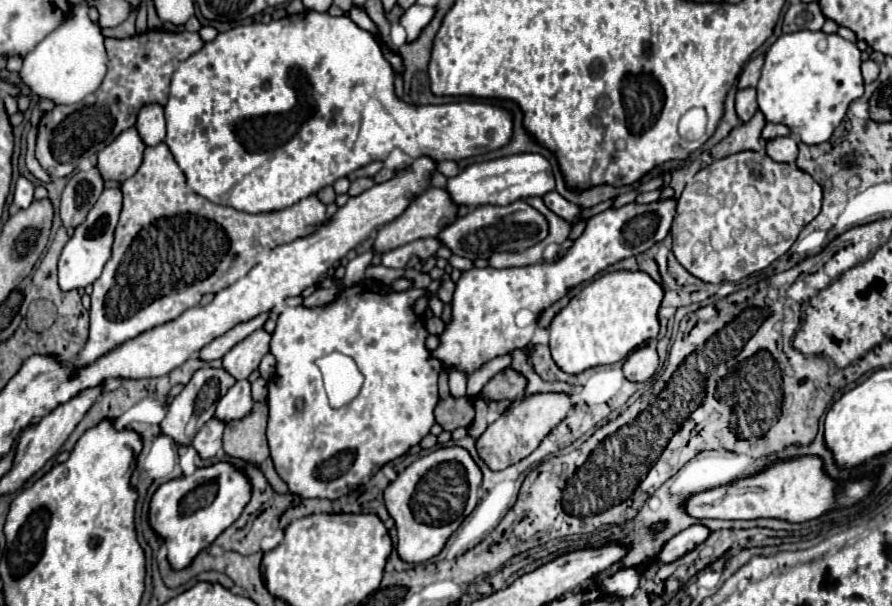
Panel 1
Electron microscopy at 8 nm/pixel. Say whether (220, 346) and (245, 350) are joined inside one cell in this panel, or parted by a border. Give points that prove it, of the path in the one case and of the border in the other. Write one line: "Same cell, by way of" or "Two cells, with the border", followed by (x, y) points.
Two cells, with the border (222, 359), (236, 343), (246, 339), (256, 329), (263, 328)

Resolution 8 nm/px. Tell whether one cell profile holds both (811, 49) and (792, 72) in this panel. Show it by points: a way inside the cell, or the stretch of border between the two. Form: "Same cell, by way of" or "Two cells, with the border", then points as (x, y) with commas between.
Same cell, by way of (797, 56)

